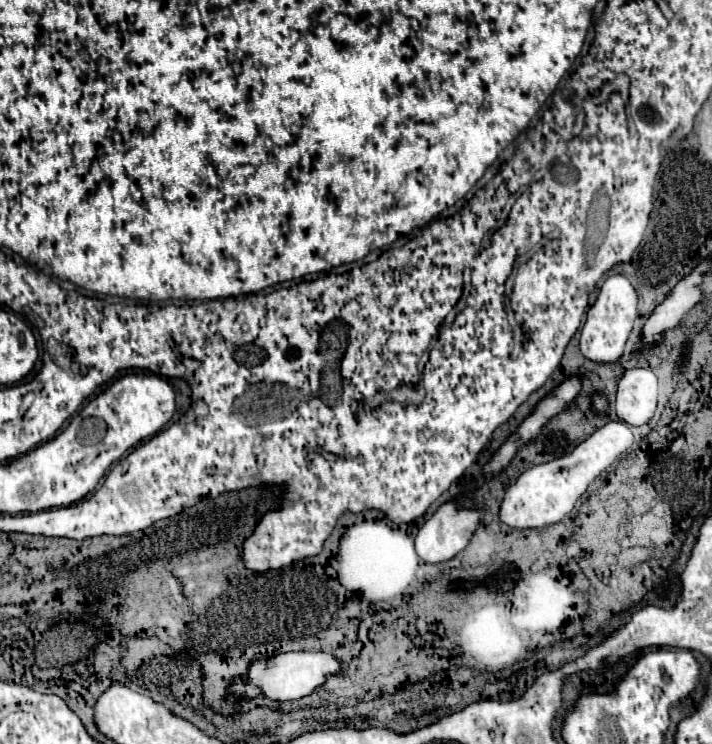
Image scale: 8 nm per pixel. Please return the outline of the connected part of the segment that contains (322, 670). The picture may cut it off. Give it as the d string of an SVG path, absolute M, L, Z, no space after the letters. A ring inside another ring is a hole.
M285 652L263 660L253 660L245 676L237 678L229 688L229 698L237 696L241 700L251 700L255 696L269 696L271 700L297 700L301 696L313 694L315 688L325 684L331 674L341 670L341 660L325 652Z

